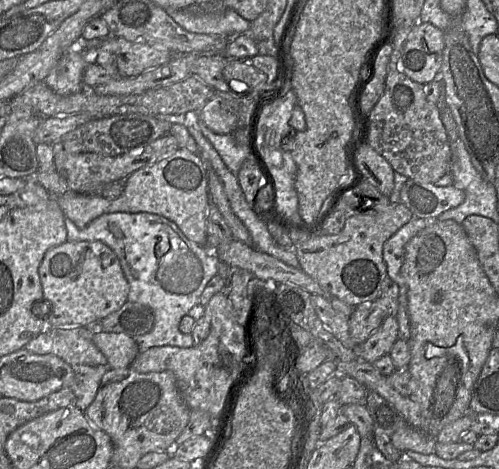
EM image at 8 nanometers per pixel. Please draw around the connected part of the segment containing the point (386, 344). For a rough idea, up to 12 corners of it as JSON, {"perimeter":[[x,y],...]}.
{"perimeter":[[387,316],[357,354],[373,364],[398,339],[396,316]]}

